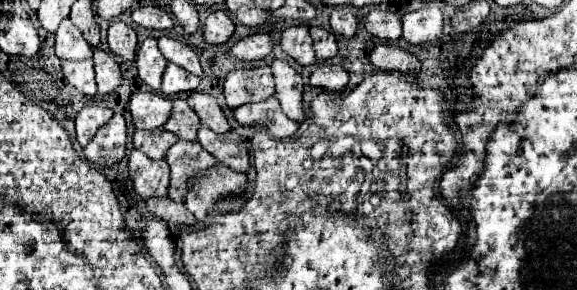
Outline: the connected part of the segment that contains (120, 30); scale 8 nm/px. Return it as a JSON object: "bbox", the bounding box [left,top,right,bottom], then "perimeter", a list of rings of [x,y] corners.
{"bbox":[107,21,137,61],"perimeter":[[[115,21],[111,23],[109,31],[107,31],[107,39],[109,39],[109,49],[123,57],[125,61],[133,61],[135,59],[135,51],[137,51],[137,33],[123,21]]]}

